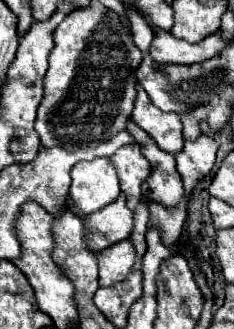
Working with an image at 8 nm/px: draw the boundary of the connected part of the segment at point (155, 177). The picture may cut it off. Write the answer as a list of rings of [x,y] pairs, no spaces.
[[[131,120],[127,122],[127,130],[135,136],[141,146],[141,152],[153,166],[153,174],[143,184],[143,198],[163,204],[165,208],[175,208],[185,198],[185,188],[175,168],[173,154],[159,150],[159,146]]]

